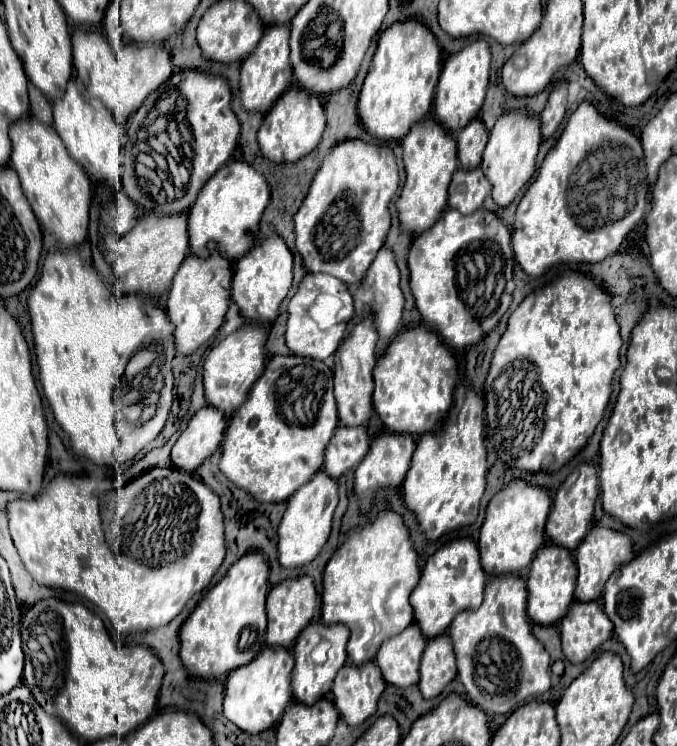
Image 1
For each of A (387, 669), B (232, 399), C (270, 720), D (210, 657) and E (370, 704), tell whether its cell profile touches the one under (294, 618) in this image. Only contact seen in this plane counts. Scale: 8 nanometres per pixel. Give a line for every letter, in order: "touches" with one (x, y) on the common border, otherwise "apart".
A: apart
B: apart
C: touches (279, 647)
D: touches (266, 617)
E: apart

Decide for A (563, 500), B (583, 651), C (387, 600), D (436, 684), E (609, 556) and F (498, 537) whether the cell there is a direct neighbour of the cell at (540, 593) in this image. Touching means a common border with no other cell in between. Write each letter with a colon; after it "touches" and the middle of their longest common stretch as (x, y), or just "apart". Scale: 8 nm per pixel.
A: touches (559, 546)
B: touches (566, 613)
C: apart
D: apart
E: touches (576, 575)
F: touches (534, 555)

